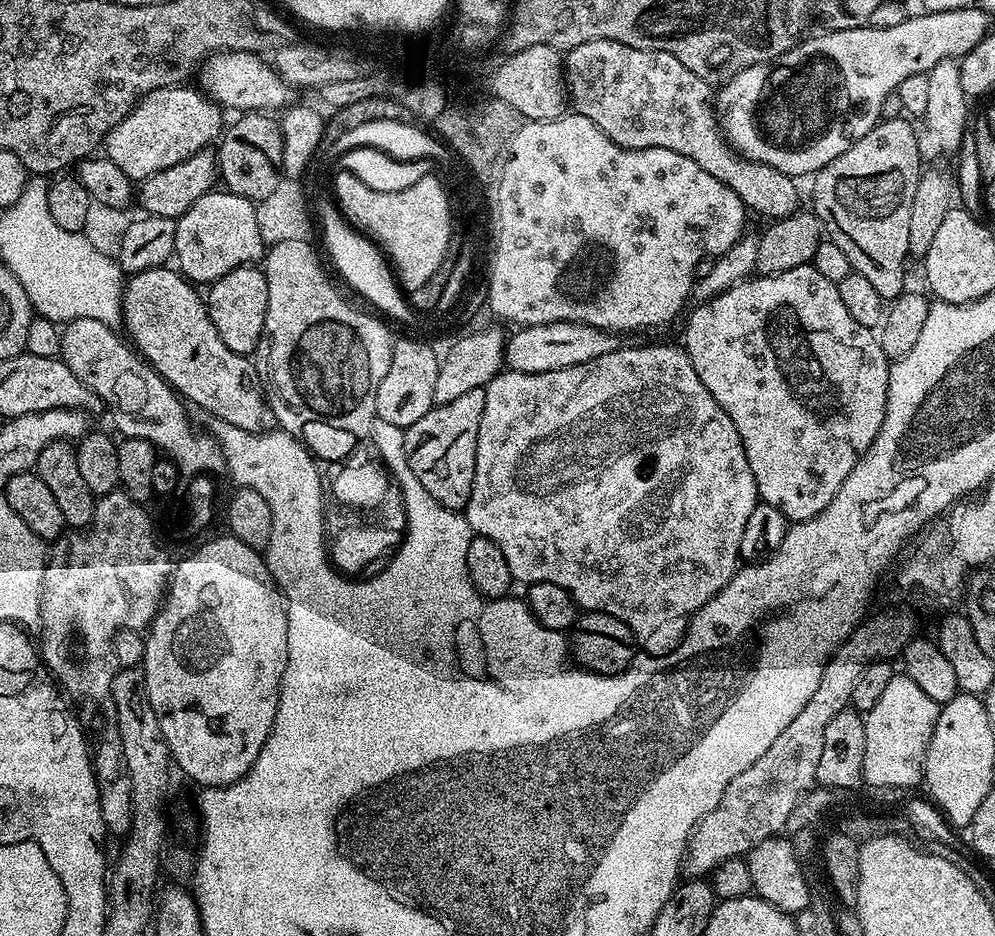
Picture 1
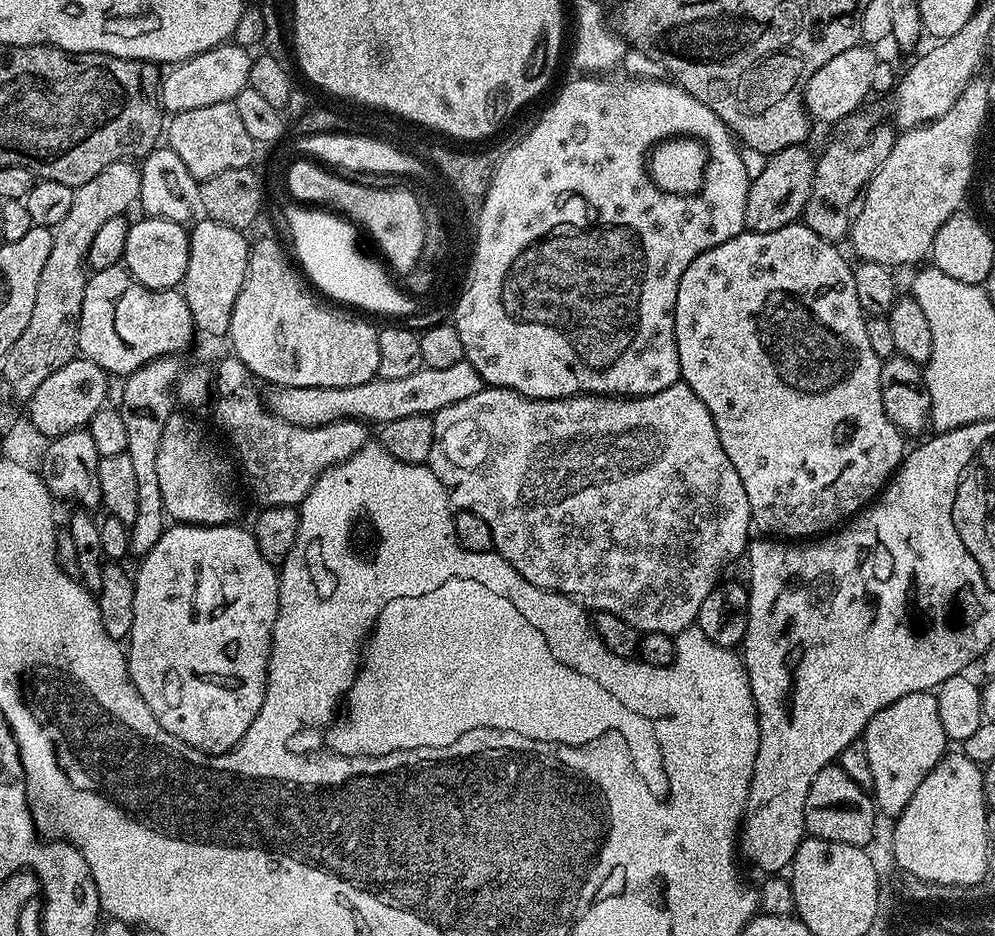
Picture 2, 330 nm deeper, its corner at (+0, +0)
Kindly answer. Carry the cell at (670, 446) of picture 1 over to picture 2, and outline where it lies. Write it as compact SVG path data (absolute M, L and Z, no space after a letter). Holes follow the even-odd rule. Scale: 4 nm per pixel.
M677 382L674 386L666 386L666 390L658 390L653 396L567 396L561 400L535 400L529 396L518 394L509 388L493 388L485 386L474 398L465 398L462 402L454 402L454 406L446 406L434 416L434 446L430 446L430 458L427 463L432 473L442 482L448 500L453 509L478 514L490 526L492 546L496 553L526 582L534 582L534 586L544 588L547 592L557 592L569 596L577 604L593 613L609 612L618 614L630 626L641 632L661 632L670 637L685 632L696 622L698 610L702 610L702 602L718 587L720 575L731 560L745 555L754 532L750 498L746 498L746 486L742 486L742 478L738 478L738 470L726 458L726 450L722 450L722 442L718 438L718 430L714 426L714 418L710 410L690 390L690 386Z

